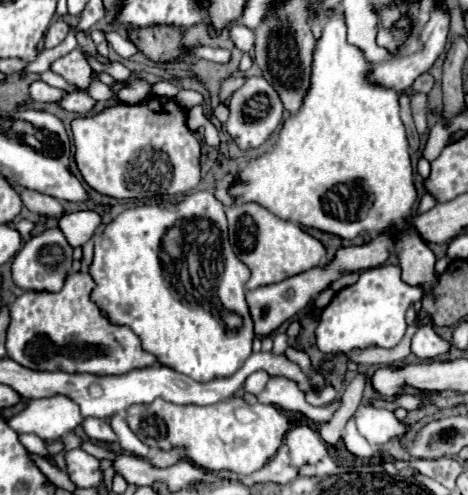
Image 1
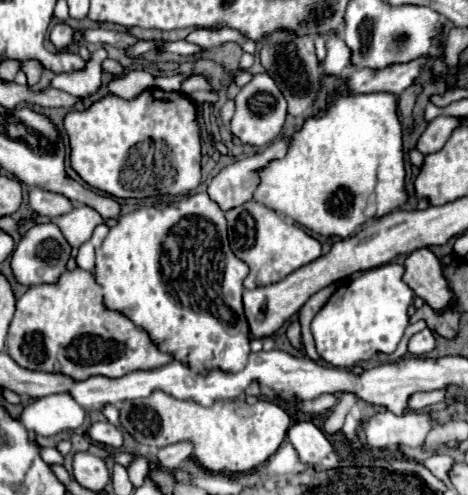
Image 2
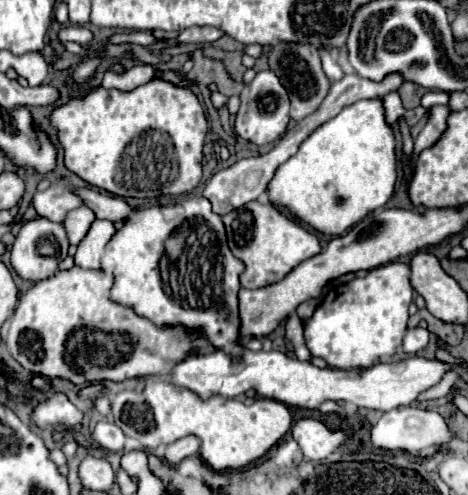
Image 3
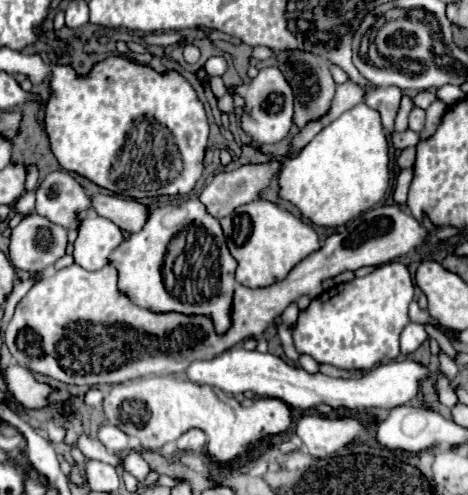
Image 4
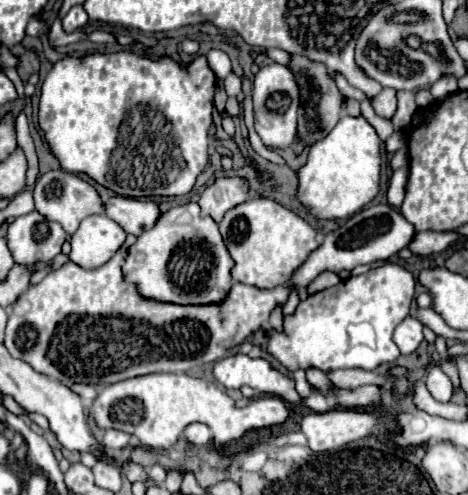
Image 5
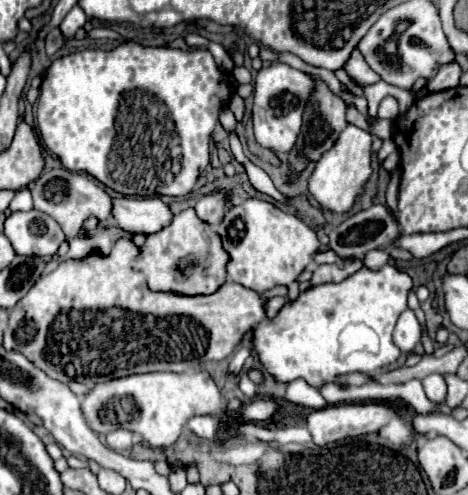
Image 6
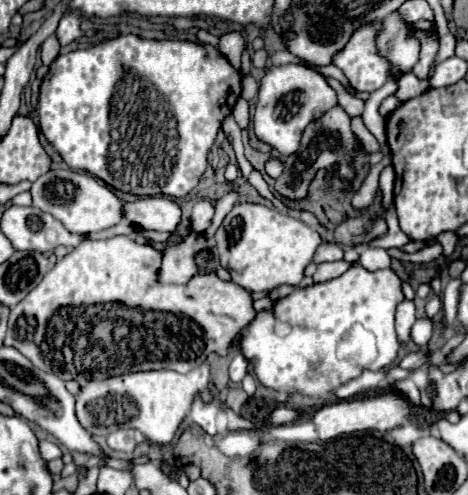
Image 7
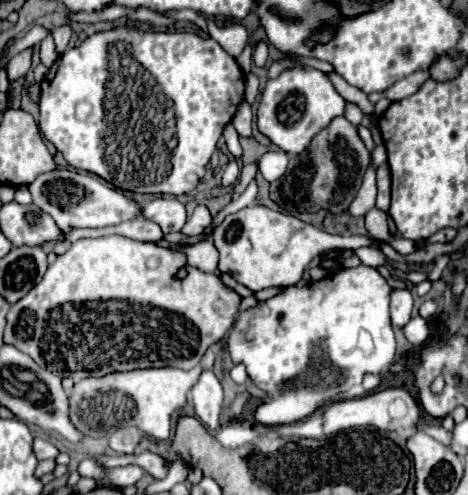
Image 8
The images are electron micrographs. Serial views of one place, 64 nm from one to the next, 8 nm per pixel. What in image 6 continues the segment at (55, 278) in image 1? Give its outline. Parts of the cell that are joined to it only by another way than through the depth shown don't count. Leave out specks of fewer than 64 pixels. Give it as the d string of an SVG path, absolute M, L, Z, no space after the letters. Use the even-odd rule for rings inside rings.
M40 210L12 212L4 222L4 234L18 256L54 256L66 240L60 224Z

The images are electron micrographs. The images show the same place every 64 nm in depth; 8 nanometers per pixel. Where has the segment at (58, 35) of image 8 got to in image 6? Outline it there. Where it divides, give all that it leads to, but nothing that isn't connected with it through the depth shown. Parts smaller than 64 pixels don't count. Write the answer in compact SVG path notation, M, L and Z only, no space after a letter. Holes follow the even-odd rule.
M74 6L74 8L66 14L66 18L62 20L60 30L62 30L62 34L64 34L66 38L72 38L74 32L76 32L78 28L84 26L84 22L86 22L86 14L84 14L84 10L82 10L80 6Z

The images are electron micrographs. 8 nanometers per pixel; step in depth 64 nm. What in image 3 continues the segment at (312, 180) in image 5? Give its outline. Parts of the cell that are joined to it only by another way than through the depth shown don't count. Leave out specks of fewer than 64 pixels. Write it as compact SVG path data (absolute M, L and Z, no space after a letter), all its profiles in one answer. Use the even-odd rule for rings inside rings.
M370 98L344 106L334 118L318 126L300 144L294 156L288 158L284 164L280 164L280 168L276 168L272 180L268 182L264 198L274 206L286 208L300 222L312 226L322 234L340 236L348 228L364 220L366 214L384 208L394 196L396 180L398 180L398 166L396 166L394 128L386 122L382 98Z

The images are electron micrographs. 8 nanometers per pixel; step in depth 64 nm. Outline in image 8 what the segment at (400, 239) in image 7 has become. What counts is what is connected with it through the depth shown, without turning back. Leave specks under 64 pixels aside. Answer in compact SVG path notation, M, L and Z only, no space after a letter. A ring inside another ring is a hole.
M262 204L246 206L234 214L228 214L222 224L212 232L214 246L220 254L220 272L230 272L234 280L254 292L272 286L292 286L302 280L306 266L322 252L330 248L358 250L368 247L368 236L332 236L314 228L294 216L274 212Z

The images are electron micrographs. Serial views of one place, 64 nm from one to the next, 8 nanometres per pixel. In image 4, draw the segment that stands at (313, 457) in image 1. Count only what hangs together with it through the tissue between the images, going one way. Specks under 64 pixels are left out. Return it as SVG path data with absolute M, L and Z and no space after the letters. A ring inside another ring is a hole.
M302 416L296 424L296 434L304 450L314 458L328 458L364 432L356 418L320 418Z

